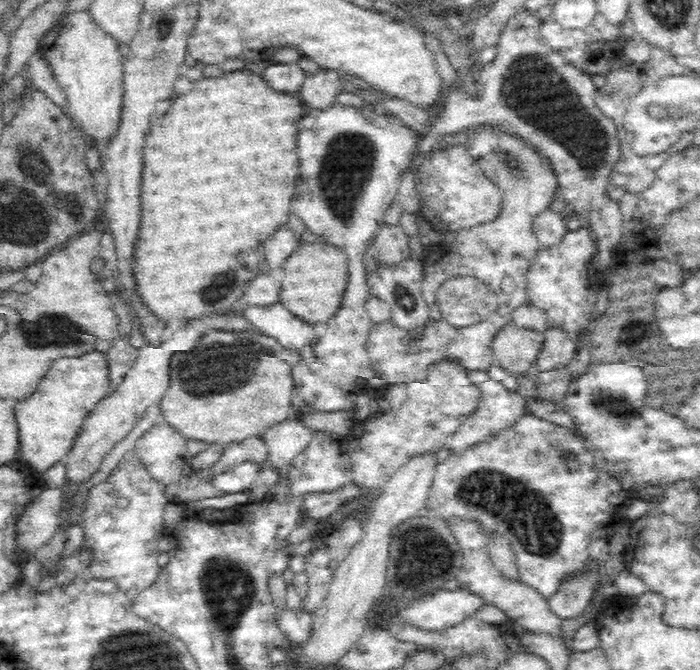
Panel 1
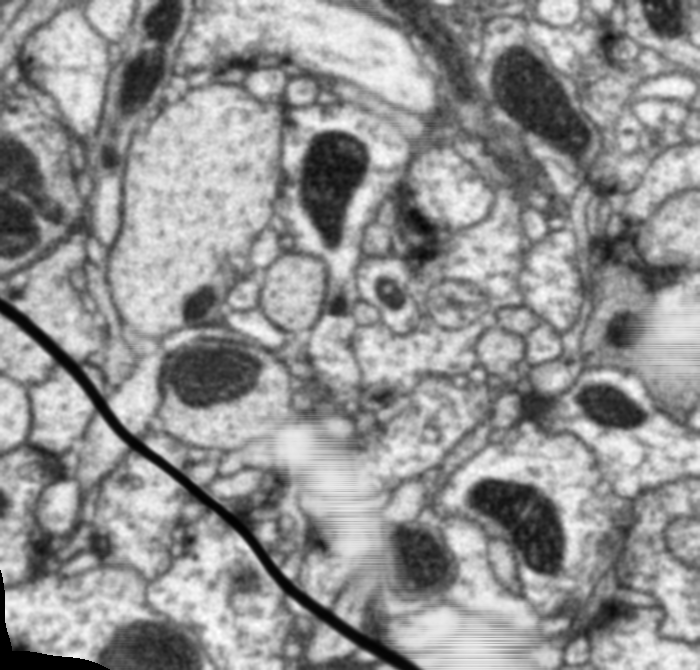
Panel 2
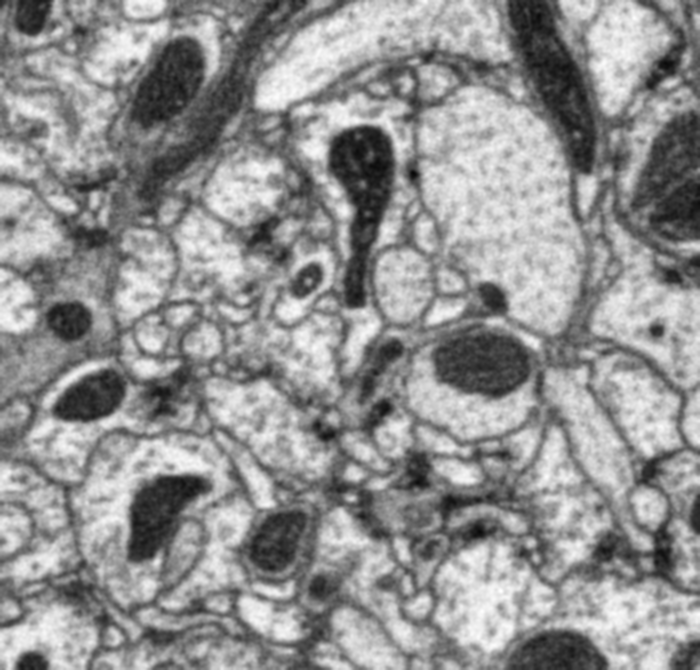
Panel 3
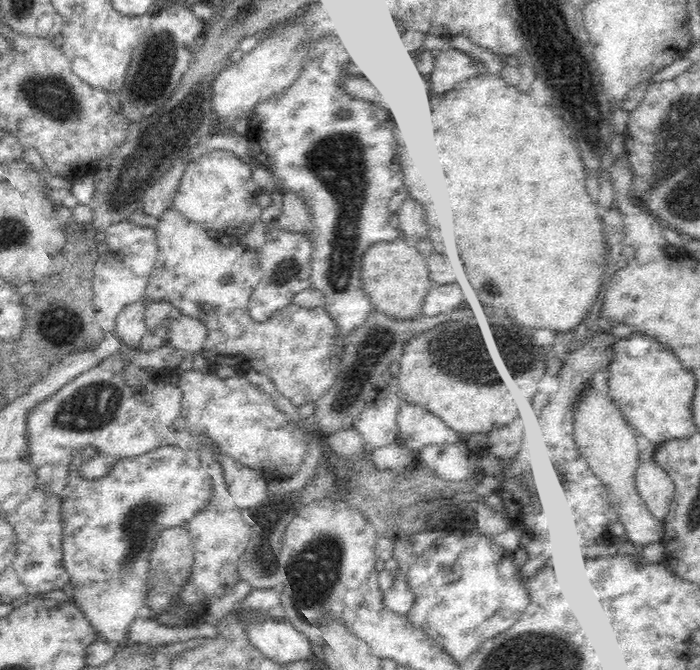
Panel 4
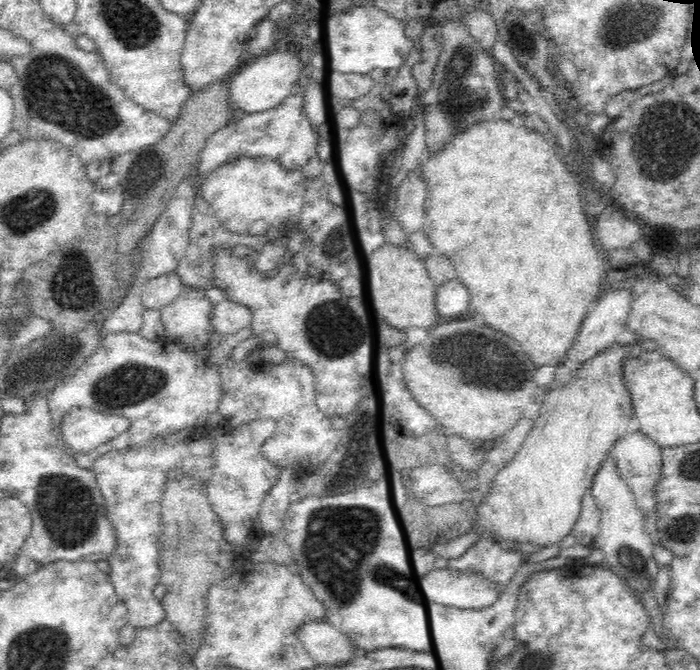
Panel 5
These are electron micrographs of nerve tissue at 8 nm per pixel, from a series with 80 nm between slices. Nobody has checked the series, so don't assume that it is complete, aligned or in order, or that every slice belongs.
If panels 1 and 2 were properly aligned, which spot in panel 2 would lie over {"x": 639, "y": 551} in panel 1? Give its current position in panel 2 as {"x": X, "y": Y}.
{"x": 638, "y": 562}

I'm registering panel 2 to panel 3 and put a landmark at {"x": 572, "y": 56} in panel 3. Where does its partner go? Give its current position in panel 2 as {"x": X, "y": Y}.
{"x": 122, "y": 62}

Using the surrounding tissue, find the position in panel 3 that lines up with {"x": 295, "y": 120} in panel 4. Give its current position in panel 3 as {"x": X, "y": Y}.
{"x": 329, "y": 116}

